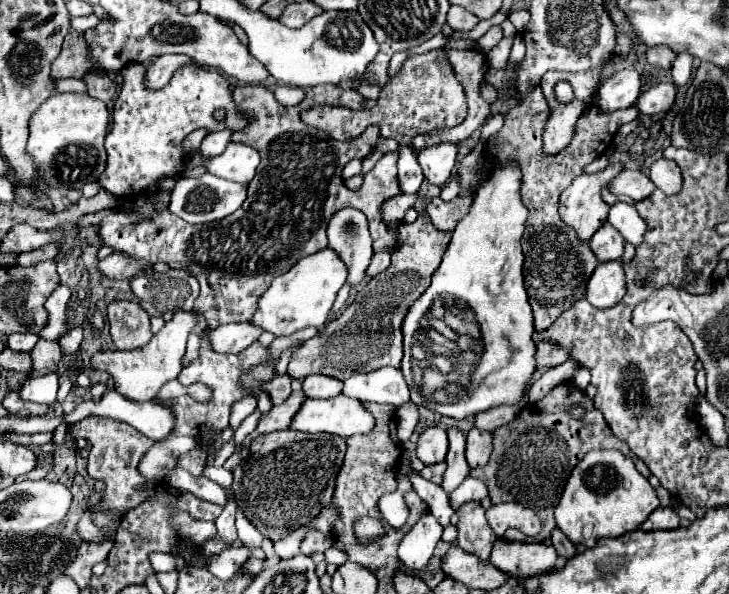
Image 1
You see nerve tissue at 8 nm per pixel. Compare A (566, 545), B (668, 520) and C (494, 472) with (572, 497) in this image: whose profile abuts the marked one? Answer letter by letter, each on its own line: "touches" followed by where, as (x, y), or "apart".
A: touches (565, 535)
B: touches (648, 516)
C: touches (581, 459)

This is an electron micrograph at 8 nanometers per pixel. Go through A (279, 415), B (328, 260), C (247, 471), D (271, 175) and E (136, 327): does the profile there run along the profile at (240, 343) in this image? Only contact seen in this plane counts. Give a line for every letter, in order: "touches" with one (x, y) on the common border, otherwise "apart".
A: apart
B: touches (255, 326)
C: apart
D: touches (227, 323)
E: apart

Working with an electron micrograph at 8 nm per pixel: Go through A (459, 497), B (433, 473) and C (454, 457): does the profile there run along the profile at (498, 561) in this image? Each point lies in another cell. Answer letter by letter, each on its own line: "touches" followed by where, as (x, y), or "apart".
A: apart
B: apart
C: apart

